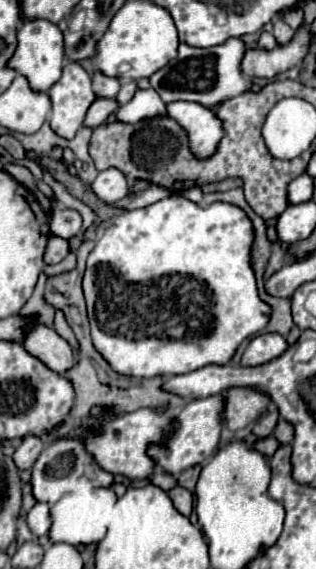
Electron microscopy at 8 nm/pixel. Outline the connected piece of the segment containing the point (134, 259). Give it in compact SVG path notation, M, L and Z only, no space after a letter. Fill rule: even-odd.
M166 197L166 199L162 199L162 201L158 201L158 203L154 203L154 205L148 205L148 207L142 207L142 209L132 209L132 211L122 211L122 213L120 213L120 215L118 215L118 217L116 217L116 219L114 219L114 221L112 221L112 223L110 223L110 227L108 227L108 229L106 229L106 233L104 233L104 235L102 235L102 237L100 237L100 239L98 239L98 241L96 241L96 245L94 245L94 249L92 249L92 253L90 253L90 257L88 257L88 263L86 263L86 273L84 273L84 297L86 297L86 303L88 303L88 317L90 317L90 329L92 329L92 341L94 341L94 347L96 347L96 349L98 349L98 353L100 353L100 355L102 355L102 357L104 357L104 359L106 359L106 361L108 361L108 363L110 363L110 367L112 367L112 369L114 369L114 371L118 371L118 373L122 373L122 375L132 375L132 377L156 377L156 375L184 375L184 373L190 373L190 371L196 371L196 369L202 369L202 367L206 367L206 365L210 365L210 363L216 363L216 365L224 365L224 363L226 363L226 361L230 361L230 359L232 359L232 355L234 355L234 353L236 353L236 349L238 349L238 345L240 345L240 343L242 343L242 341L244 341L244 339L248 339L248 337L252 337L252 335L256 335L256 333L258 333L258 331L260 331L260 329L262 329L262 327L266 327L266 323L268 323L268 317L270 317L270 307L268 307L268 305L266 305L266 303L262 303L262 301L260 301L260 297L258 297L258 289L256 289L256 279L254 279L254 271L252 271L252 269L250 269L250 245L252 245L252 239L254 239L254 233L252 233L252 223L250 223L250 219L248 219L248 217L246 217L246 213L244 213L244 211L242 211L242 209L240 209L240 207L236 207L236 205L230 205L230 203L212 203L212 205L210 205L210 207L206 207L206 209L204 209L204 207L200 207L200 205L196 205L196 203L192 203L192 201L190 201L190 199L186 199L186 197ZM162 277L168 277L168 281L170 281L170 285L172 285L172 291L174 291L174 289L176 289L176 293L172 293L172 297L168 297L168 301L158 301L158 299L160 299L160 297L156 297L156 305L166 305L166 307L156 307L156 319L150 319L150 315L152 315L152 311L146 311L146 309L144 309L144 303L142 303L142 301L144 301L144 297L142 297L142 295L138 295L138 297L134 297L134 295L136 295L136 293L134 293L134 291L136 291L136 285L146 285L146 283L148 283L148 281L156 281L156 279L162 279ZM112 279L114 279L114 283L116 283L116 285L120 285L120 287L122 287L122 285L128 285L128 289L126 289L126 291L128 291L128 293L124 293L124 297L126 297L126 301L128 301L128 307L132 307L132 309L120 309L120 293L112 293Z

